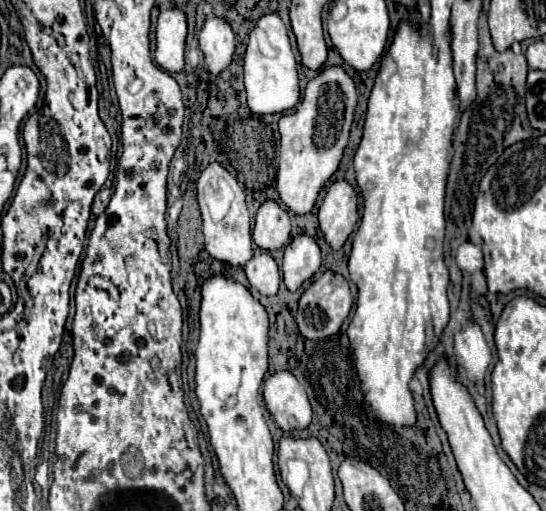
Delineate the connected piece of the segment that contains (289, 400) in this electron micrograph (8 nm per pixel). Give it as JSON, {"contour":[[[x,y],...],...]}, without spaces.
{"contour":[[[277,371],[267,379],[263,397],[271,417],[285,433],[309,427],[311,405],[307,393],[289,371]]]}

